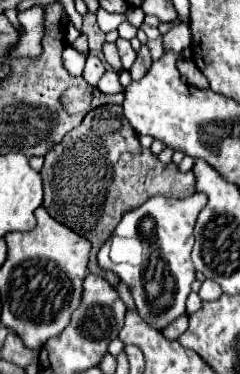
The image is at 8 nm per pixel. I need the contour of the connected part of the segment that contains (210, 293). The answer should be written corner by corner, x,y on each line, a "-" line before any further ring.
206,279
206,281
202,283
202,287
200,287
198,295
202,297
202,301
216,301
216,299
220,299
222,289
220,289
220,285
216,285
214,281

